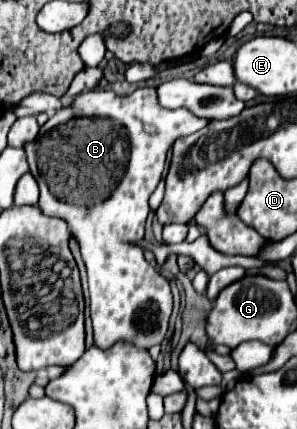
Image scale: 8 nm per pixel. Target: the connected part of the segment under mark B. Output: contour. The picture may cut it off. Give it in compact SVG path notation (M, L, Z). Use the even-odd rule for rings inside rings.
M139 88L129 96L117 96L111 90L91 90L75 98L71 108L53 114L43 126L37 142L25 146L31 174L35 176L41 198L39 208L47 216L63 218L81 246L81 256L87 266L91 318L95 346L111 348L115 342L129 342L137 348L149 350L161 344L169 332L169 318L173 310L173 296L169 280L145 260L143 248L137 244L145 238L145 220L149 216L147 200L157 188L165 170L167 150L181 136L205 128L209 120L195 118L189 110L165 110L157 104L155 88ZM125 132L129 136L129 160L125 170Z

